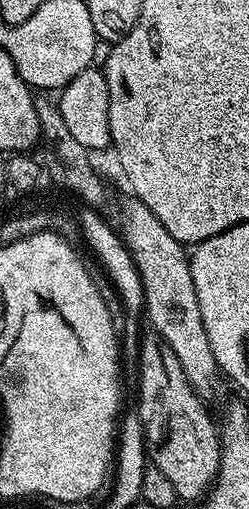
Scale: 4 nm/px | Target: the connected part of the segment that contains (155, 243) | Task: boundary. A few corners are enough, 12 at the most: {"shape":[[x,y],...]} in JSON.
{"shape":[[136,198],[119,232],[152,331],[201,399],[219,369],[186,245]]}

